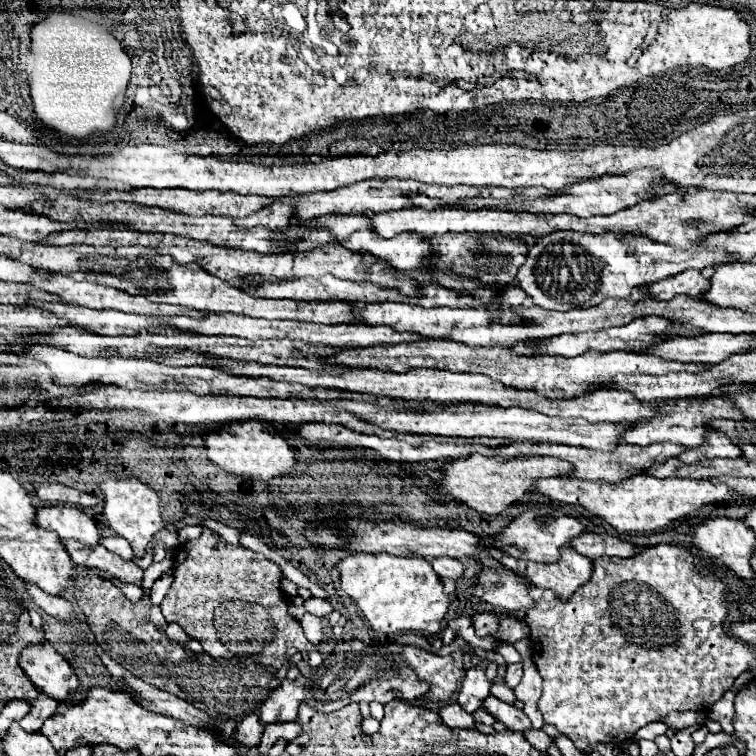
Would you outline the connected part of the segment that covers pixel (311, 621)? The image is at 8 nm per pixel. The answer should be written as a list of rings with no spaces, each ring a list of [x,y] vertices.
[[[305,612],[305,616],[303,616],[299,622],[301,622],[301,626],[303,626],[303,630],[305,630],[305,636],[307,636],[307,640],[309,640],[311,644],[319,644],[319,642],[323,640],[321,618]]]

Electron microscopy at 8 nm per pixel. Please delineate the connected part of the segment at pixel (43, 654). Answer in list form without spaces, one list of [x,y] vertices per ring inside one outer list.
[[[47,640],[27,646],[19,656],[19,666],[41,692],[59,698],[61,702],[79,690],[73,668]]]

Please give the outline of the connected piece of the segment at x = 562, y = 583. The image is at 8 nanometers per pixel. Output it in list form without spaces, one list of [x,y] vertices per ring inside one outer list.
[[[571,546],[561,550],[561,560],[555,564],[527,562],[527,578],[539,586],[549,588],[561,600],[569,600],[571,594],[591,578],[591,560],[575,552]]]

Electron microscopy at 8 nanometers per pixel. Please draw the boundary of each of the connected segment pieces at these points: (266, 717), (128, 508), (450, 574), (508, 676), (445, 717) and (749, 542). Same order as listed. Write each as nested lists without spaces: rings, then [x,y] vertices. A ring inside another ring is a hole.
[[[299,676],[295,682],[283,680],[281,686],[275,688],[261,706],[261,726],[275,722],[295,722],[299,716],[299,704],[303,702],[303,686],[303,676]]]
[[[107,478],[101,484],[101,492],[105,498],[105,506],[103,506],[103,516],[107,520],[107,526],[121,538],[125,538],[133,552],[135,558],[145,556],[153,536],[157,534],[157,524],[161,524],[163,520],[157,522],[157,502],[153,502],[151,490],[145,488],[145,484],[141,484],[137,478],[125,478],[125,480],[115,480],[115,478]],[[145,492],[149,492],[149,496],[145,496]]]
[[[433,558],[431,560],[431,566],[435,570],[437,576],[441,576],[443,580],[445,578],[451,578],[451,580],[459,580],[463,576],[463,564],[455,558]]]
[[[509,664],[509,666],[507,666],[507,672],[505,672],[505,676],[503,676],[505,686],[513,690],[513,688],[519,684],[521,674],[523,674],[523,666],[521,666],[521,664]]]
[[[457,702],[453,704],[445,704],[437,710],[437,714],[441,716],[441,720],[449,726],[449,728],[473,728],[475,720],[469,712],[465,712]]]
[[[707,518],[699,526],[695,526],[695,532],[691,534],[691,538],[693,538],[693,546],[705,552],[705,558],[713,560],[713,564],[725,566],[741,580],[755,578],[755,572],[749,566],[749,558],[751,554],[755,554],[755,534],[751,534],[751,530],[747,530],[747,526],[741,520]]]

